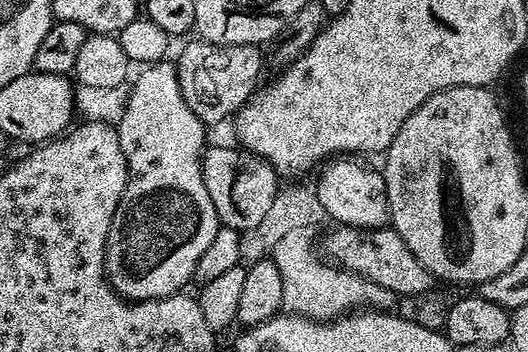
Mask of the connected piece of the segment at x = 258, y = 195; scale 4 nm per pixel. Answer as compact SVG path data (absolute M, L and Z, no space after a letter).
M206 145L201 156L201 171L203 184L207 184L207 196L211 196L211 204L215 204L218 223L242 232L262 223L263 216L271 211L279 189L279 175L264 158L233 146Z

